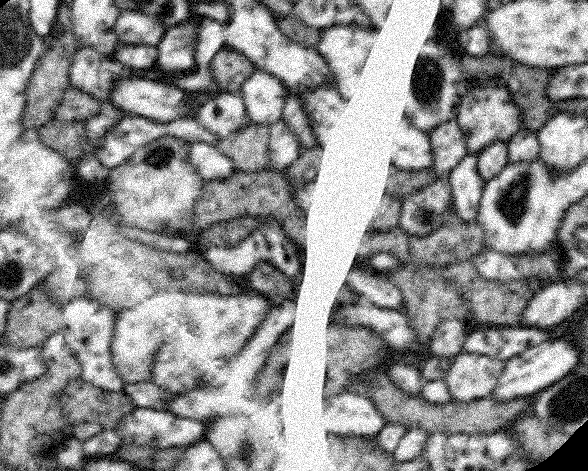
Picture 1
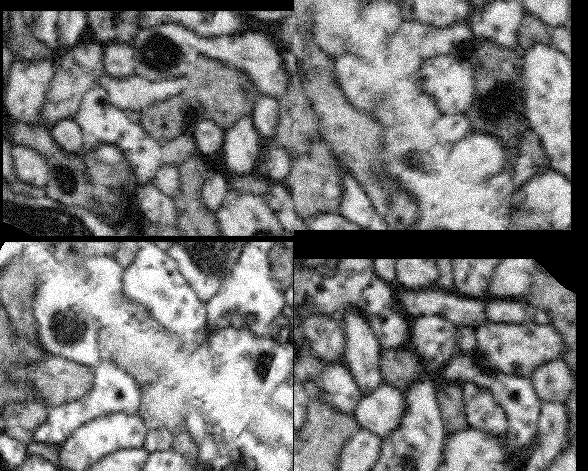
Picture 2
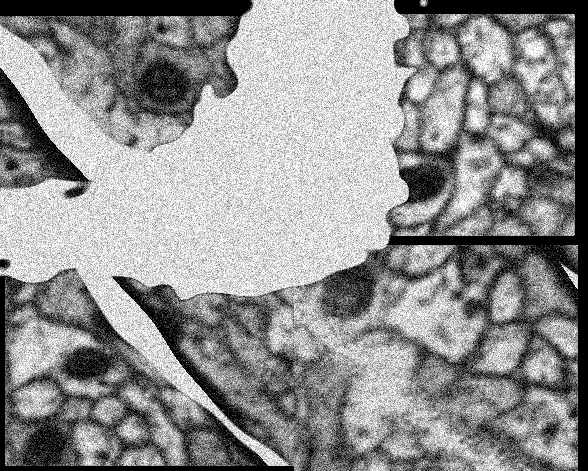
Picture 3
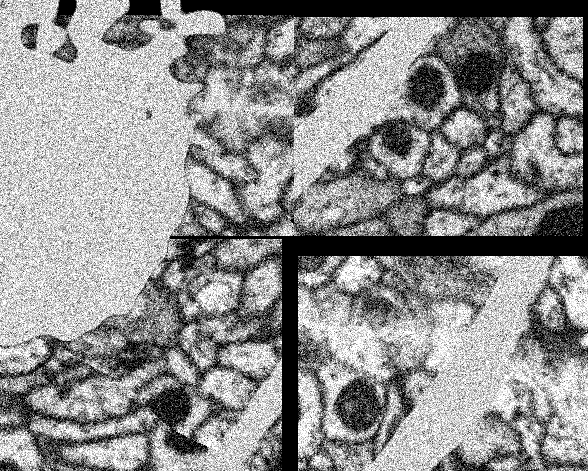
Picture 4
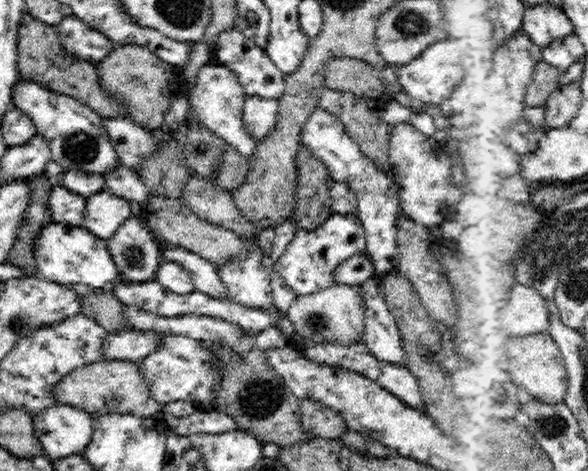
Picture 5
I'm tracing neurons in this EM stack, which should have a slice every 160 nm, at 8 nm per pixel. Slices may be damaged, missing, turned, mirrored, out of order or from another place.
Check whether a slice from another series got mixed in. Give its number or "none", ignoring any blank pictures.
none

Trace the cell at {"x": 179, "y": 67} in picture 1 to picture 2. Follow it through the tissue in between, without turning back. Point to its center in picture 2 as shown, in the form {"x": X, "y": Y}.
{"x": 469, "y": 311}

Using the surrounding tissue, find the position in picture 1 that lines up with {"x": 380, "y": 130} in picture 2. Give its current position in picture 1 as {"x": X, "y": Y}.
{"x": 482, "y": 208}

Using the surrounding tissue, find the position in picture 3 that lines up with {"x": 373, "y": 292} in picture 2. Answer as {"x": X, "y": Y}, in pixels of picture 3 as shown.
{"x": 572, "y": 453}

